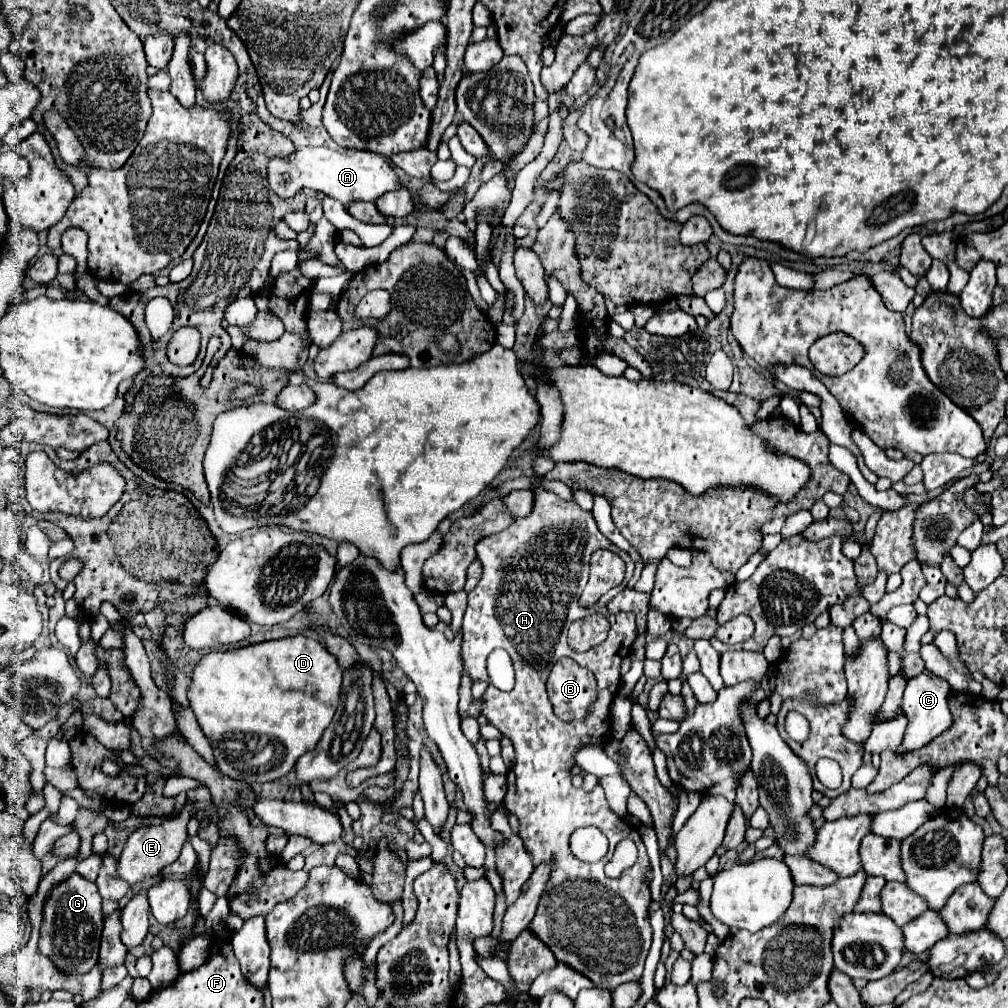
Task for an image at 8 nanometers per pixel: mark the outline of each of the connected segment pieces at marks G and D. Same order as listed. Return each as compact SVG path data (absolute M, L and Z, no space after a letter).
M73 873L67 881L57 885L51 891L51 897L45 903L45 921L41 925L39 953L47 957L61 973L65 975L85 975L97 965L99 959L99 939L103 931L103 911L101 895L93 881Z
M295 635L205 655L193 671L189 701L205 737L213 747L217 767L225 775L245 783L267 783L287 775L295 767L299 755L315 749L337 711L341 687L343 671L337 657L331 655L319 641Z

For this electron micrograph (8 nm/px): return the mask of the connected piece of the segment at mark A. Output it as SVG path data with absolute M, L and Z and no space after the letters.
M305 147L297 149L287 161L273 159L269 163L269 185L271 191L275 191L283 199L289 199L297 191L309 187L341 201L345 207L355 199L375 201L379 195L403 187L397 171L391 167L387 157L375 151L359 151L359 149L333 151L329 147Z

